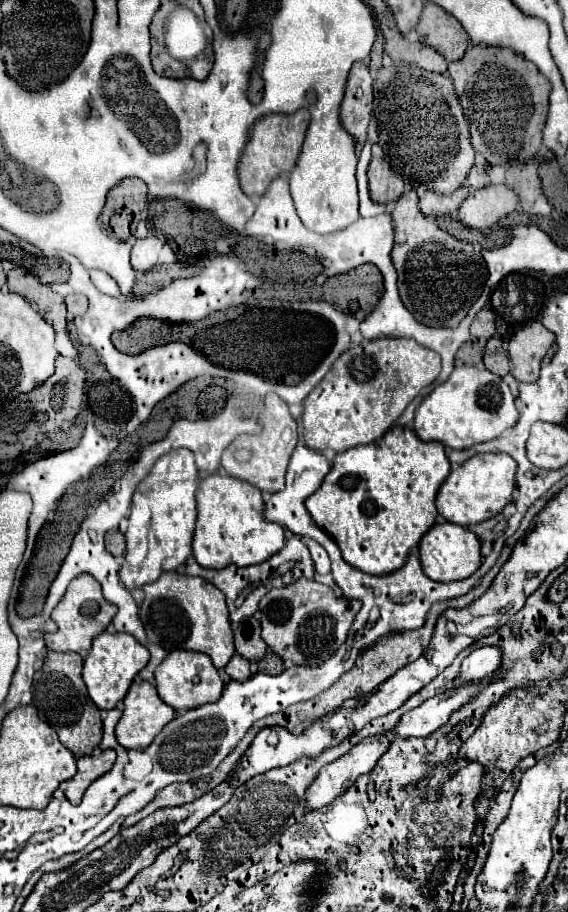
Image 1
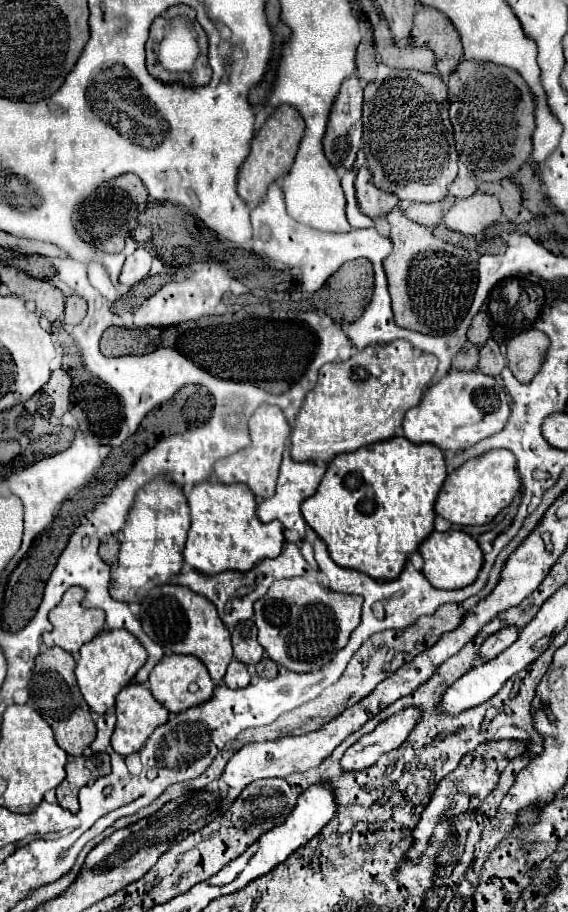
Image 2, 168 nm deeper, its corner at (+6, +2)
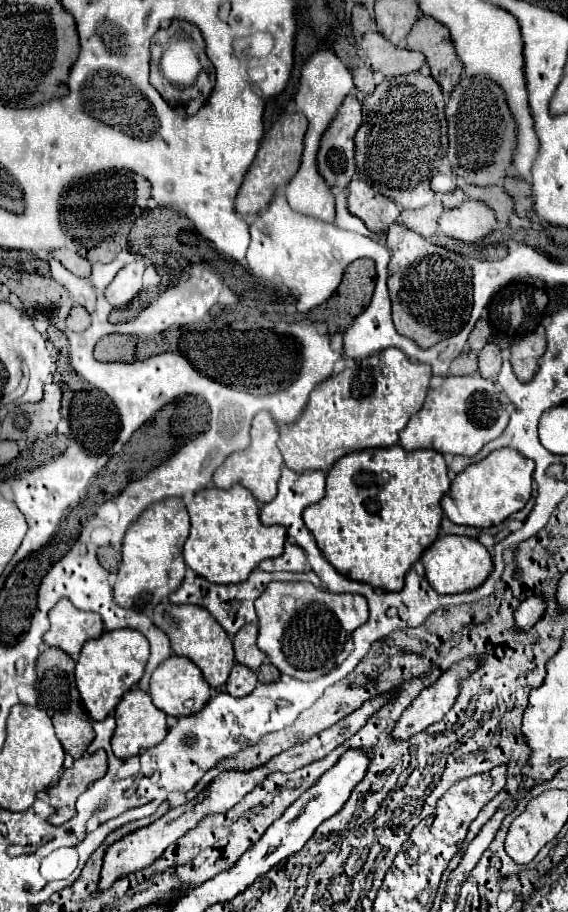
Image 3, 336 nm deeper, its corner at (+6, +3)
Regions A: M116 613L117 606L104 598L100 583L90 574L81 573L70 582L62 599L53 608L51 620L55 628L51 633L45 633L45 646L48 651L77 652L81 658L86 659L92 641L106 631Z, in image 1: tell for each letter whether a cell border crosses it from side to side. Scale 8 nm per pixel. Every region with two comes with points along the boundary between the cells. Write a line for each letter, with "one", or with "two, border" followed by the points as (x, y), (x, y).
A: one

